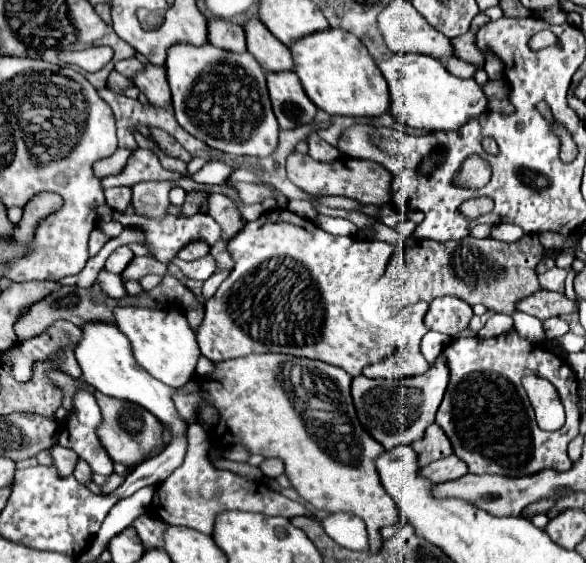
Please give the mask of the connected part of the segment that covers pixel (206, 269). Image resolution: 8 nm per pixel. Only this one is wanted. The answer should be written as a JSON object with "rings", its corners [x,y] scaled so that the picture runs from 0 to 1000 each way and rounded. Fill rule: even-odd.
{"rings":[[[358,451],[341,458],[341,462],[331,462],[331,465],[314,465],[314,462],[300,456],[292,467],[300,469],[314,483],[314,490],[324,497],[345,497],[348,501],[358,487],[365,487],[365,458]]]}

